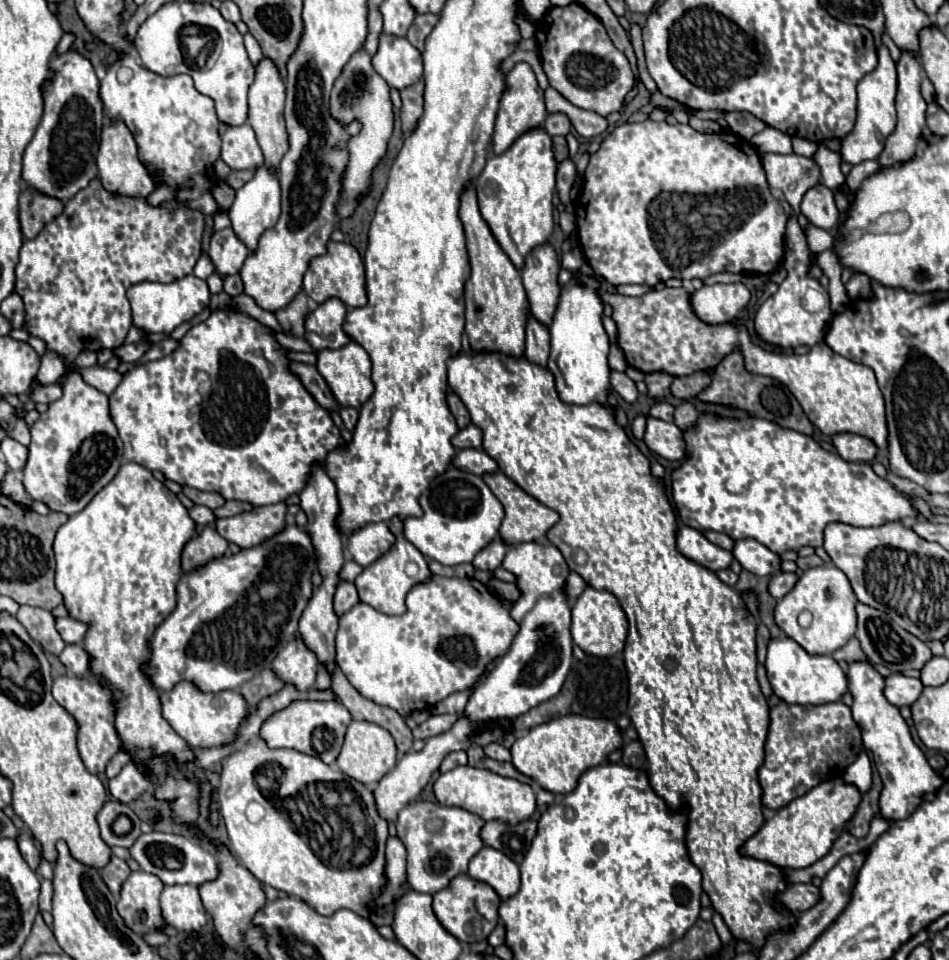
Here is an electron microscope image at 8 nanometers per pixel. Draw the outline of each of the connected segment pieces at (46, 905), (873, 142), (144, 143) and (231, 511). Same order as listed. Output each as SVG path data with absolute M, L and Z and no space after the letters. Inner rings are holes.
M42 879L40 883L40 895L39 895L39 909L52 909L52 897L53 897L53 886L52 882L47 879Z
M882 45L878 49L876 71L872 71L858 83L858 117L856 117L854 129L842 139L842 147L840 147L842 163L858 165L858 163L864 163L870 159L878 159L888 135L892 135L896 129L896 107L894 107L896 85L898 85L896 63L892 61L886 45Z
M124 55L102 79L100 99L110 119L122 119L128 125L140 147L140 159L150 167L150 171L160 169L166 185L186 187L178 193L180 201L202 209L206 215L218 211L208 189L214 187L214 161L220 157L220 123L214 115L214 103L194 89L188 75L160 77L146 71L134 55ZM120 67L132 69L132 79L126 85L116 77Z
M226 501L224 507L220 507L220 509L214 511L214 515L216 517L232 517L232 515L240 515L240 513L252 511L252 509L254 507L250 503L246 503L246 501Z

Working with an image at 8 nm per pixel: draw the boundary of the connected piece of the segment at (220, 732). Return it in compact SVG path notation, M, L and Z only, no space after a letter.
M180 681L172 691L162 691L160 705L162 705L164 719L190 747L214 747L214 745L230 743L248 707L238 691L220 691L218 695L204 693L192 681Z

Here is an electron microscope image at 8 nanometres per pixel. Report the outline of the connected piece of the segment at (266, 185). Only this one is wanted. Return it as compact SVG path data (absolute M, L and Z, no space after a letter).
M266 165L258 167L254 177L244 183L234 197L234 203L228 211L230 221L232 221L232 229L234 233L246 243L246 247L250 251L254 251L256 243L258 243L258 235L262 235L262 231L274 227L274 223L278 221L281 214L281 188L278 181L278 173L274 169L268 169Z

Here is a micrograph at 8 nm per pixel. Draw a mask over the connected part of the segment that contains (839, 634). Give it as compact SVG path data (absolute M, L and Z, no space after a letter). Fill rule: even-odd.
M822 565L802 573L794 589L778 601L774 619L776 619L776 625L790 639L794 639L806 653L830 657L834 651L842 649L856 631L854 605L856 605L856 595L850 587L848 577L834 565ZM800 611L810 611L814 617L812 623L806 619L800 619Z

